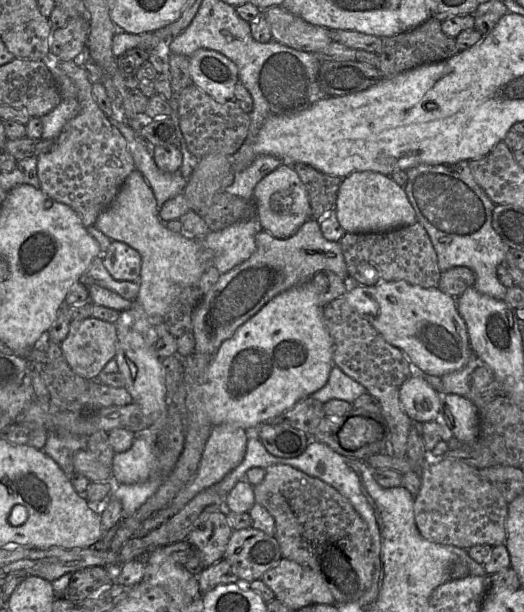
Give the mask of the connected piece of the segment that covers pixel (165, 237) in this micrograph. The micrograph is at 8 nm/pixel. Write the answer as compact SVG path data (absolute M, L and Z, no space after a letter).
M136 169L128 175L110 205L98 215L94 226L112 241L124 242L141 255L141 273L138 281L140 289L134 301L135 318L131 329L142 334L147 343L154 347L159 338L154 327L159 323L164 323L165 315L177 301L179 295L192 287L200 279L205 269L212 265L212 251L204 250L197 239L172 232L163 224L159 217L159 209L153 191L142 173Z

